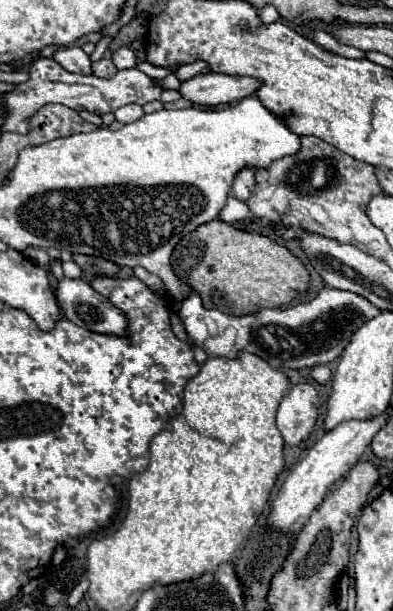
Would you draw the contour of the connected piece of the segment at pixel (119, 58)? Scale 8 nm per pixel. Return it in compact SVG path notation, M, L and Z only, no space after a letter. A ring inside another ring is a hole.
M119 48L117 52L111 54L111 60L119 70L133 68L137 64L137 56L135 56L135 52L131 48Z

